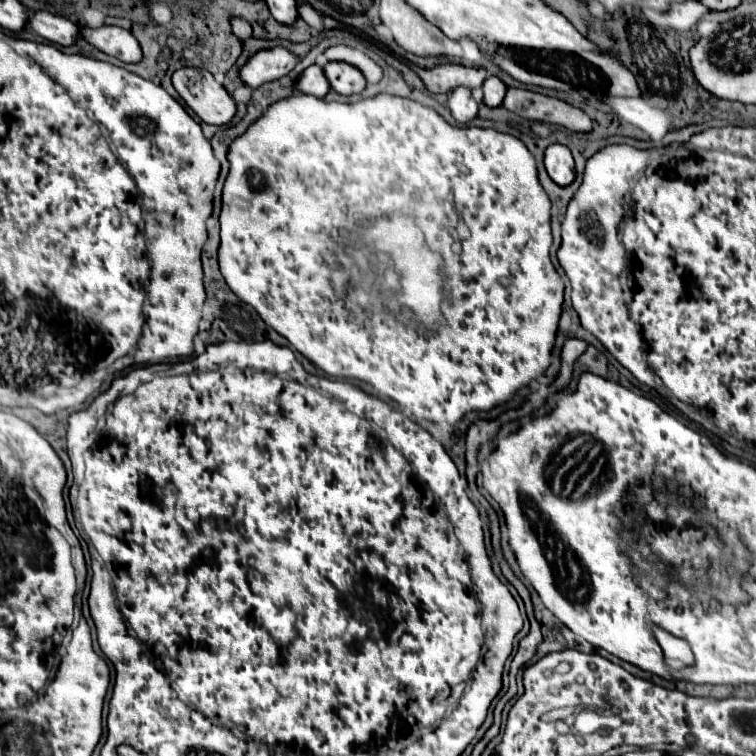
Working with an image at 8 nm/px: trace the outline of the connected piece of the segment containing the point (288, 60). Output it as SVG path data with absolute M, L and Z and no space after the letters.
M285 47L261 49L253 57L249 57L247 63L241 67L239 79L243 81L243 85L257 89L265 83L281 79L283 75L293 71L297 63L299 57Z

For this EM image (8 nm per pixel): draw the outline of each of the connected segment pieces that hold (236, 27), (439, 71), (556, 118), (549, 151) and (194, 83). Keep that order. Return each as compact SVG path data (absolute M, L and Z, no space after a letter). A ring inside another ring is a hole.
M231 17L231 27L233 27L233 33L245 41L251 37L251 25L243 19L243 17Z
M443 63L443 65L437 65L433 69L415 67L415 71L425 81L427 89L431 93L449 93L459 85L475 89L475 87L483 85L483 81L487 79L487 69L463 67L457 63Z
M519 87L507 89L505 109L531 121L557 123L571 131L591 131L591 119L583 109L537 91L519 89Z
M549 145L545 149L545 167L549 177L561 187L569 185L575 179L575 163L571 157L571 151L565 145Z
M183 67L173 73L173 87L205 123L225 125L235 115L235 101L207 71Z

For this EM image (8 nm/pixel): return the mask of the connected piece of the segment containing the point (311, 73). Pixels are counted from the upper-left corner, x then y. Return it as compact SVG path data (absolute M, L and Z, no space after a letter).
M311 65L307 67L299 79L297 79L297 89L315 97L325 97L329 93L329 79L325 77L325 71L321 65Z

